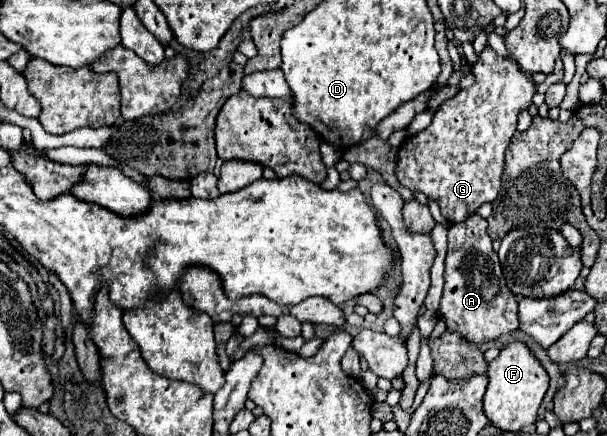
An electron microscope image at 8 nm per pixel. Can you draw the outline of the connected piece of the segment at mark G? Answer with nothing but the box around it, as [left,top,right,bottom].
[396,46,534,224]

